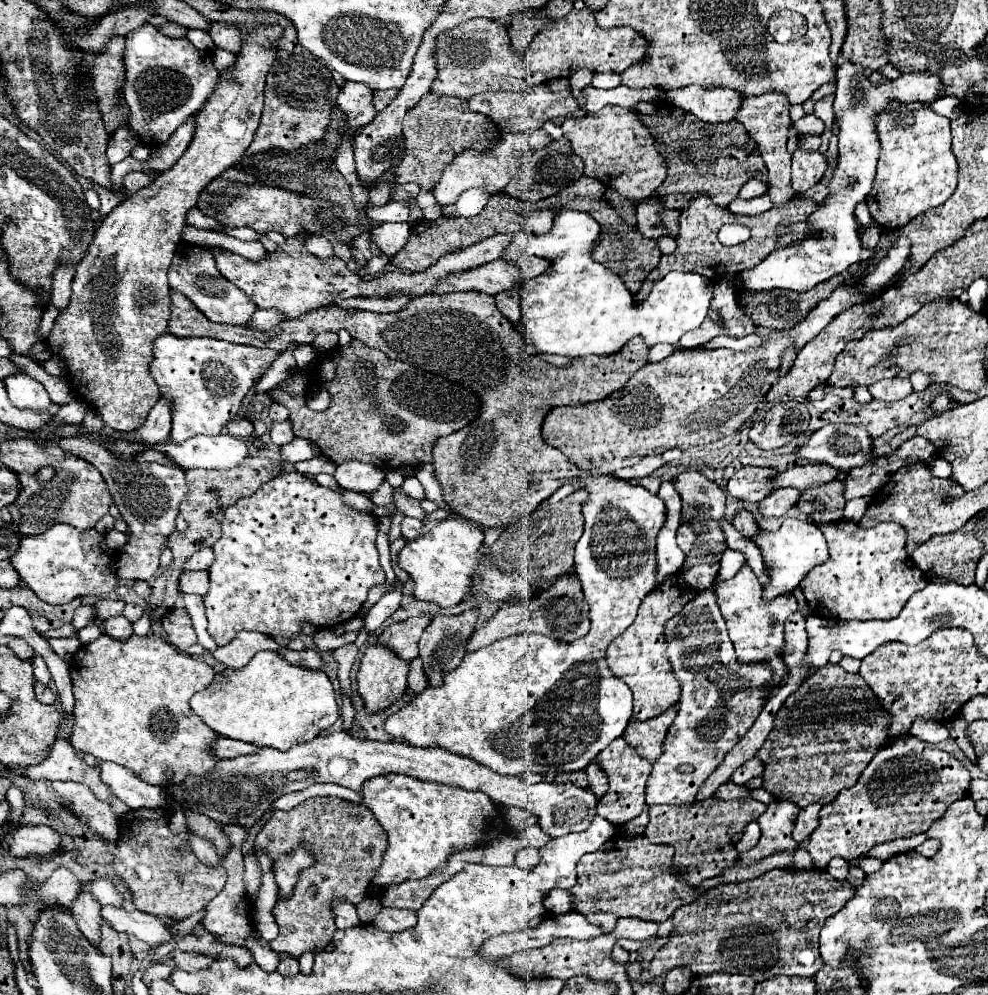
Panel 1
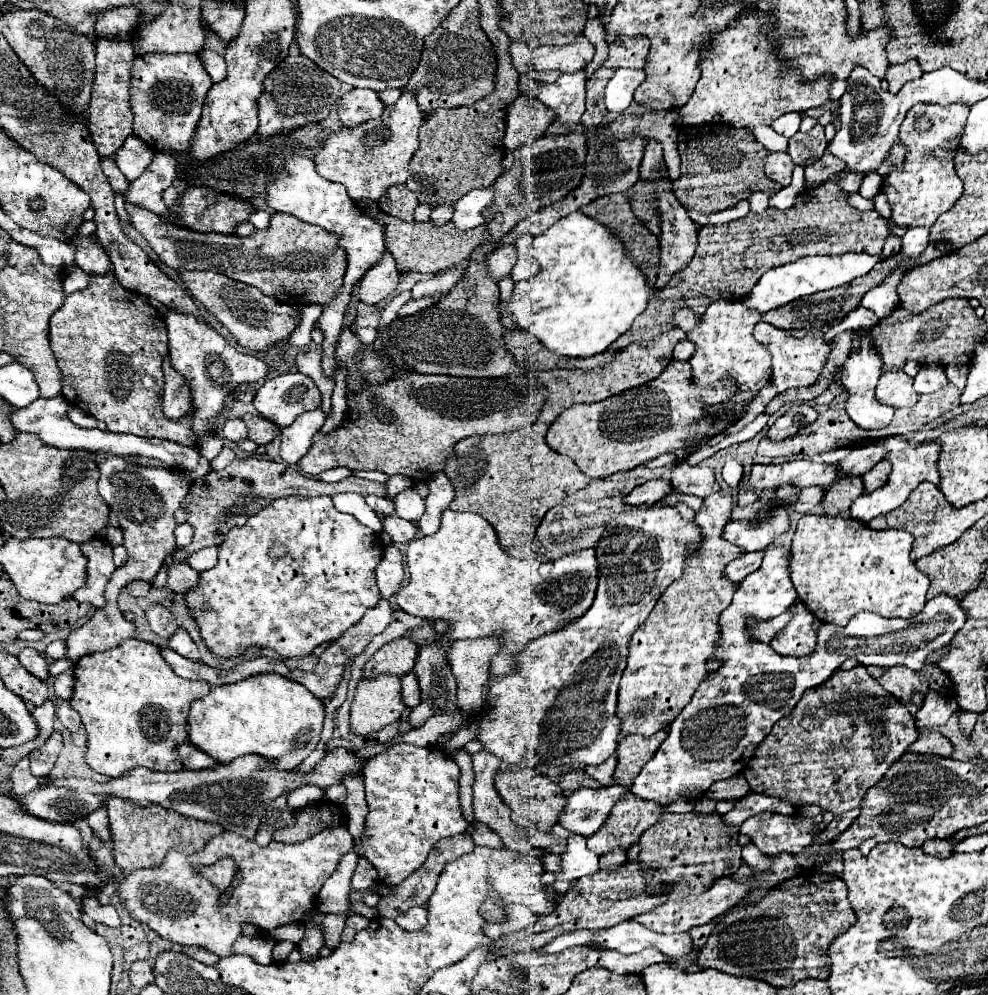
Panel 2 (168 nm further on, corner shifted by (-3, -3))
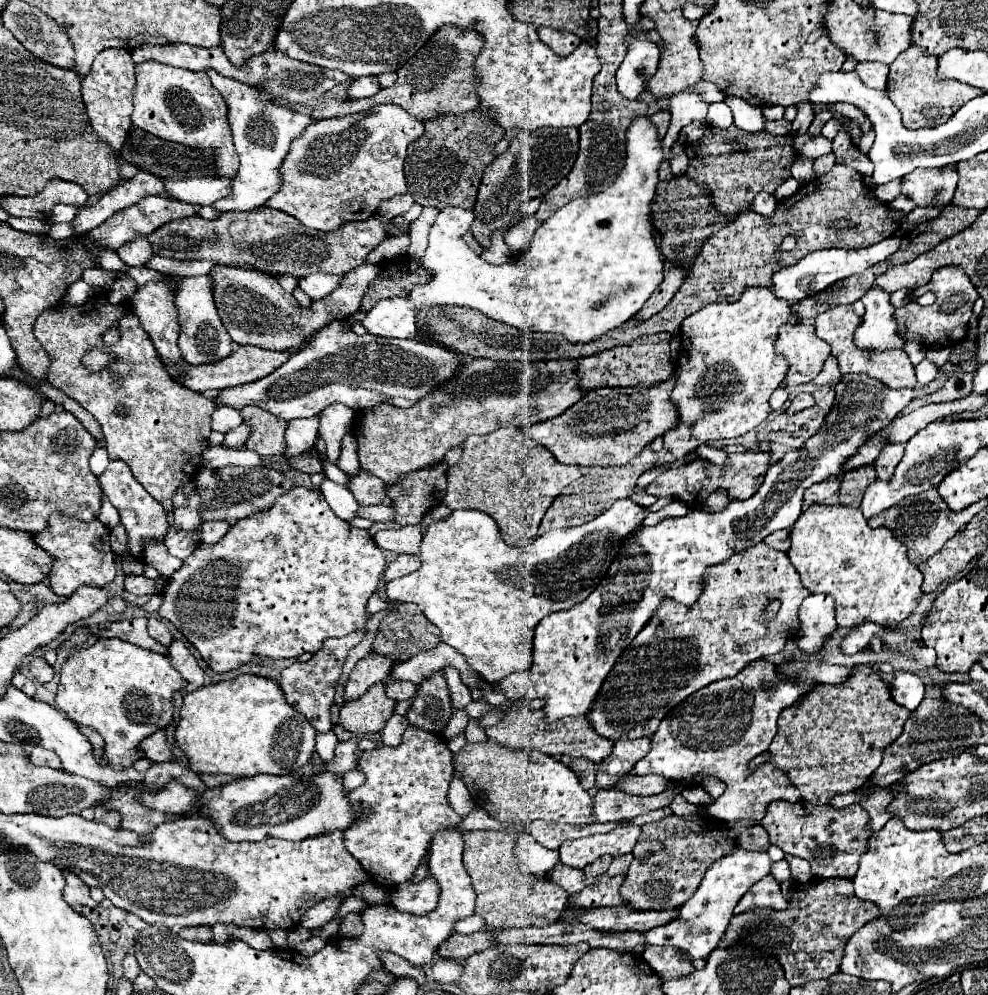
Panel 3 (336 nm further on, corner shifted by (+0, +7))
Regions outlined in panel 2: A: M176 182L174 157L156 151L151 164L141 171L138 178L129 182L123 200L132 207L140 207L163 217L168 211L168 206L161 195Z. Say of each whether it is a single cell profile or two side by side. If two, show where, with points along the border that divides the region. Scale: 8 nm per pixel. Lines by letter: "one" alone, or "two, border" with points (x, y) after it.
A: one

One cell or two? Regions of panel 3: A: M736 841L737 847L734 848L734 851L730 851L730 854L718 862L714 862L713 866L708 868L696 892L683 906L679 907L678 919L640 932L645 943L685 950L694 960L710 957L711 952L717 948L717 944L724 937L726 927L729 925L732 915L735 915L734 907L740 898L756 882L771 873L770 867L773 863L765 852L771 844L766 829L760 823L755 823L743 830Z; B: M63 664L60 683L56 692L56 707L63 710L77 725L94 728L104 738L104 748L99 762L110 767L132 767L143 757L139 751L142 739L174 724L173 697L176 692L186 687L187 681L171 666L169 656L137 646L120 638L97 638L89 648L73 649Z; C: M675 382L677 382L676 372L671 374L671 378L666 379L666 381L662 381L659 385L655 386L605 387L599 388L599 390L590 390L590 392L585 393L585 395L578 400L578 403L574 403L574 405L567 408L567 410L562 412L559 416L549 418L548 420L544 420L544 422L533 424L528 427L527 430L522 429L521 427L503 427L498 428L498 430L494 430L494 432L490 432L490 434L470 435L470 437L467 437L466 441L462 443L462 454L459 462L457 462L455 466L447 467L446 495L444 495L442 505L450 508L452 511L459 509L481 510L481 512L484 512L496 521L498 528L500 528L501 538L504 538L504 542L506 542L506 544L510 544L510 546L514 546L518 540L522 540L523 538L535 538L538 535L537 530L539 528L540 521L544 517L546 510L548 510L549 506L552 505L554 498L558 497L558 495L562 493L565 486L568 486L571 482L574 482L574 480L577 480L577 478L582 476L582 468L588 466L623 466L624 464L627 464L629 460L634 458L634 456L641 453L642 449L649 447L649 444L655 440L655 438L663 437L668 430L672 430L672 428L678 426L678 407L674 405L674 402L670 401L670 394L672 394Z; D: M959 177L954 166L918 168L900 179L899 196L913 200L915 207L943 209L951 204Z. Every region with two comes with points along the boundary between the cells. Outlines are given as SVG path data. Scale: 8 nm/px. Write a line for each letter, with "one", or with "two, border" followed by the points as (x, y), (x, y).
A: two, border (737, 847), (751, 850), (764, 851)
B: one
C: two, border (526, 430), (525, 432), (528, 436), (543, 445), (559, 461), (574, 464), (581, 468)
D: one

